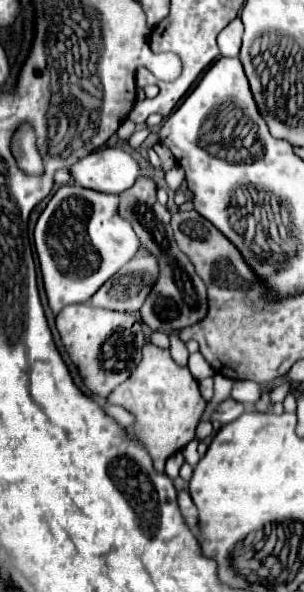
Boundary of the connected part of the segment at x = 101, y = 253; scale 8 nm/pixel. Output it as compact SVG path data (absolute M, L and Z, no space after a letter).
M61 186L35 224L35 250L43 274L49 306L57 314L63 306L87 302L141 248L131 224L119 216L119 196L83 186Z

